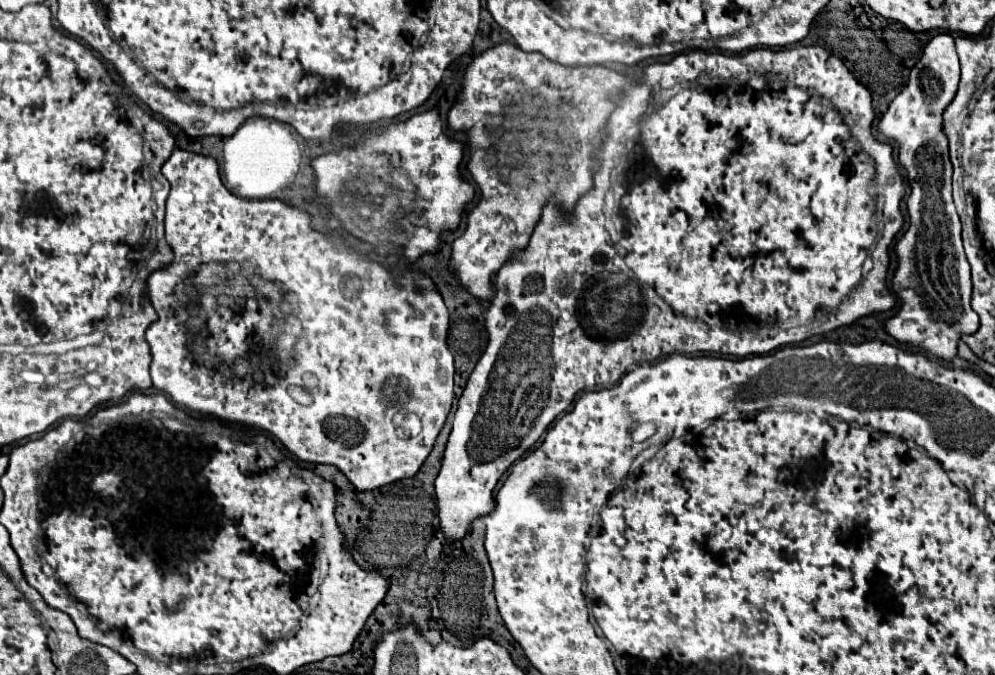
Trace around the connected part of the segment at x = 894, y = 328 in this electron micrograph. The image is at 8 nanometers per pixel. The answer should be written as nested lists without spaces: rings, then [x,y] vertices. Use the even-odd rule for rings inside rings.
[[[946,33],[936,35],[924,49],[920,61],[912,67],[908,85],[896,95],[884,113],[878,129],[888,139],[900,143],[900,165],[908,173],[908,181],[912,193],[908,197],[908,213],[910,213],[910,229],[896,245],[898,253],[898,269],[892,281],[892,291],[900,299],[900,311],[886,323],[886,331],[902,343],[920,345],[940,359],[952,359],[956,355],[956,347],[962,335],[978,331],[978,315],[970,307],[972,281],[970,281],[970,265],[964,255],[962,237],[960,237],[960,219],[952,201],[952,163],[948,157],[948,139],[942,131],[942,113],[954,99],[960,81],[960,63],[954,51],[954,39]]]

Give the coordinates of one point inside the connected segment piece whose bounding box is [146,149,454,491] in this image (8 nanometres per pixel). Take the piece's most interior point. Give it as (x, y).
(363, 361)

